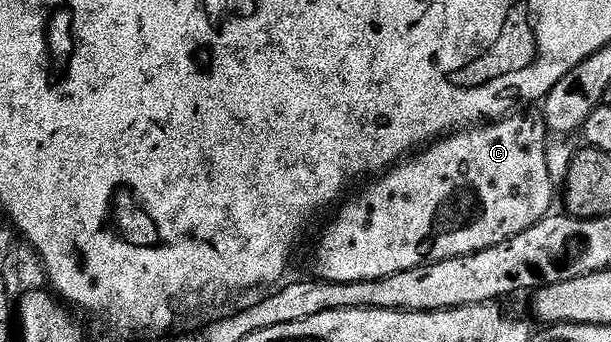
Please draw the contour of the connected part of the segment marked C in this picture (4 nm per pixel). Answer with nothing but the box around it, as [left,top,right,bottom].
[316,112,555,282]

